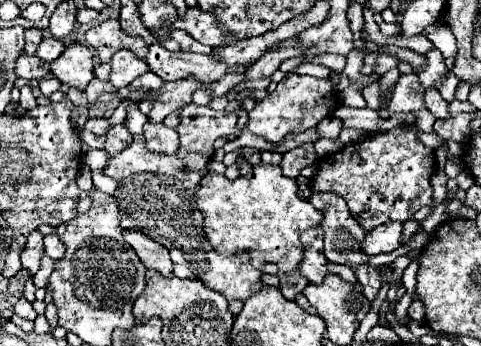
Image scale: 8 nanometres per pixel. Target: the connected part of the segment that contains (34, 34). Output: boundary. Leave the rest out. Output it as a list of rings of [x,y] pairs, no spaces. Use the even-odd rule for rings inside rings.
[[[38,28],[26,30],[26,46],[24,46],[24,52],[26,54],[36,54],[36,48],[38,48],[40,40],[42,40],[42,30],[38,30]]]

